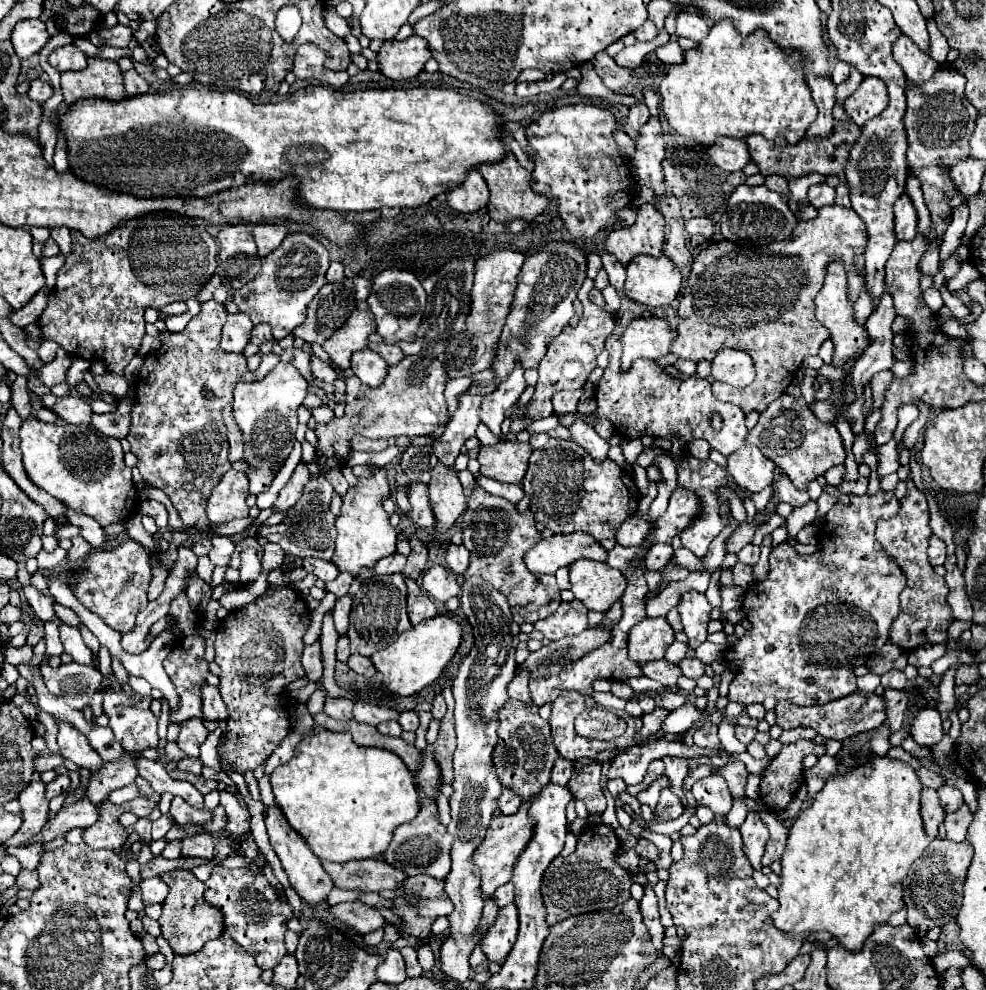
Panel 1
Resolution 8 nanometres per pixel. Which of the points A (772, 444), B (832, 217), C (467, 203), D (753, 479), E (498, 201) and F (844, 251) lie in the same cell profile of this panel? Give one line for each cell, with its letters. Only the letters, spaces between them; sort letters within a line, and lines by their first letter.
A
B F
C
D
E

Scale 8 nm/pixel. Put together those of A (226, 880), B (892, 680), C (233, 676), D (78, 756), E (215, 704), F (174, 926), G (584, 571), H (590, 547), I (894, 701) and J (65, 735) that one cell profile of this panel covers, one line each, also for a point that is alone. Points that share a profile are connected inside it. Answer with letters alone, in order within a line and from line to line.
A
B
C
D J
E
F
G
H
I

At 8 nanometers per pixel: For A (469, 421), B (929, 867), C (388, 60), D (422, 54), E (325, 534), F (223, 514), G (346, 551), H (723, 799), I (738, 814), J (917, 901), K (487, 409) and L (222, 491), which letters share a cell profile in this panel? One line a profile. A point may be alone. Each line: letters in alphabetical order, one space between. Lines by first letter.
A
B J
C D
E
F L
G
H
I
K

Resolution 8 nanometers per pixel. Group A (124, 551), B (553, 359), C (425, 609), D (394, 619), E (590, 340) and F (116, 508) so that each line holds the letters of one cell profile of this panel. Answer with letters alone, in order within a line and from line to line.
A
B E
C
D
F

